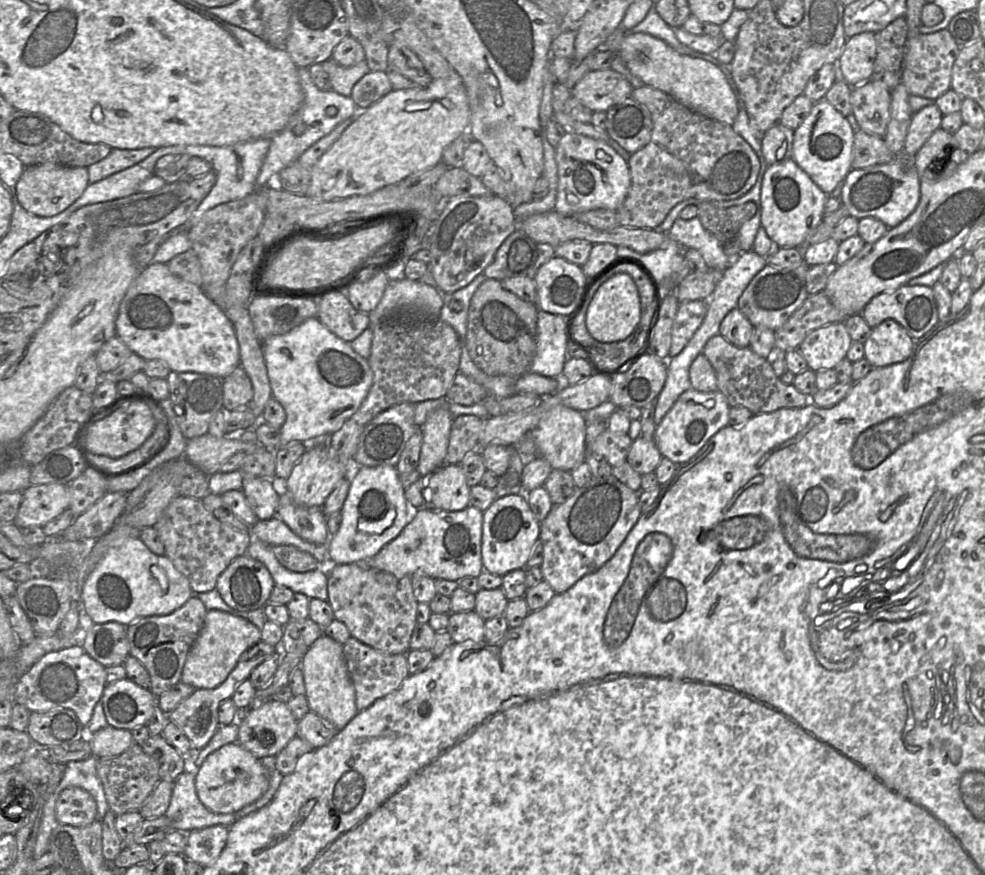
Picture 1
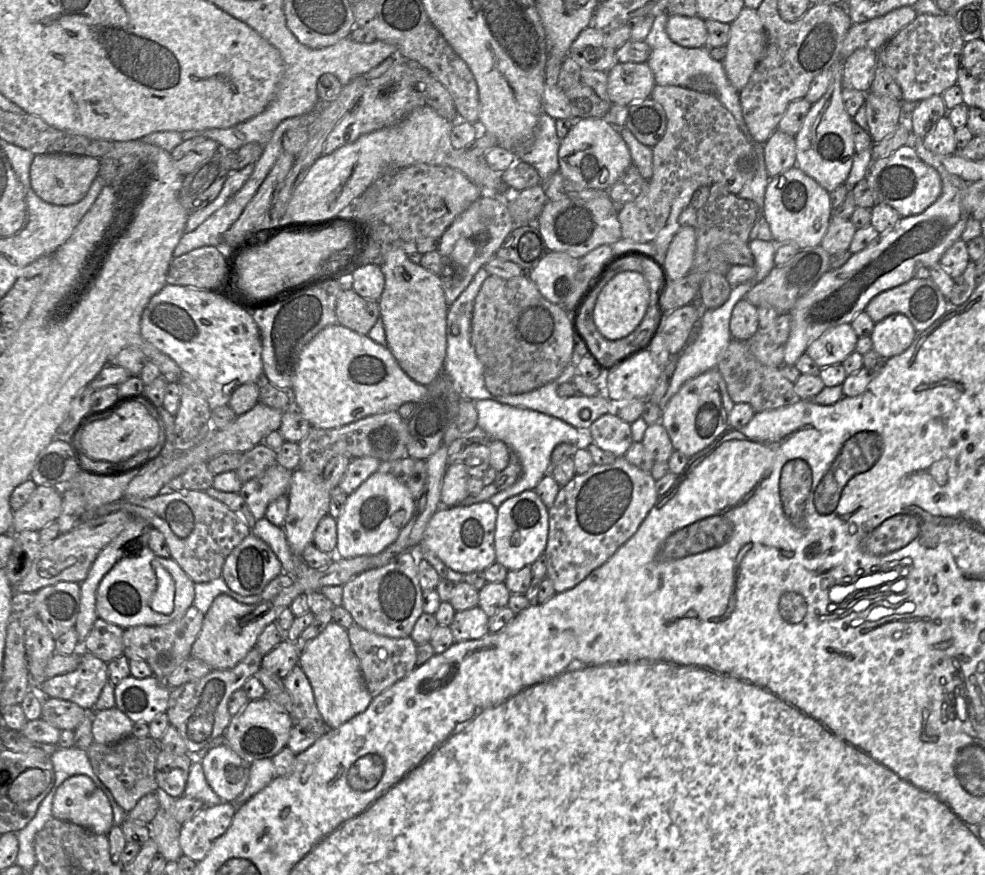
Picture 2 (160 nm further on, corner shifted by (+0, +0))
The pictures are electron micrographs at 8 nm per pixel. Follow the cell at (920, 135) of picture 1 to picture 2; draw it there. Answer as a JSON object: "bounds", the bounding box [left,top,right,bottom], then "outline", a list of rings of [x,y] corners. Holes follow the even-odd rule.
{"bounds":[909,95,948,139],"outline":[[[933,95],[918,102],[909,116],[910,132],[923,139],[948,111],[942,95]]]}

